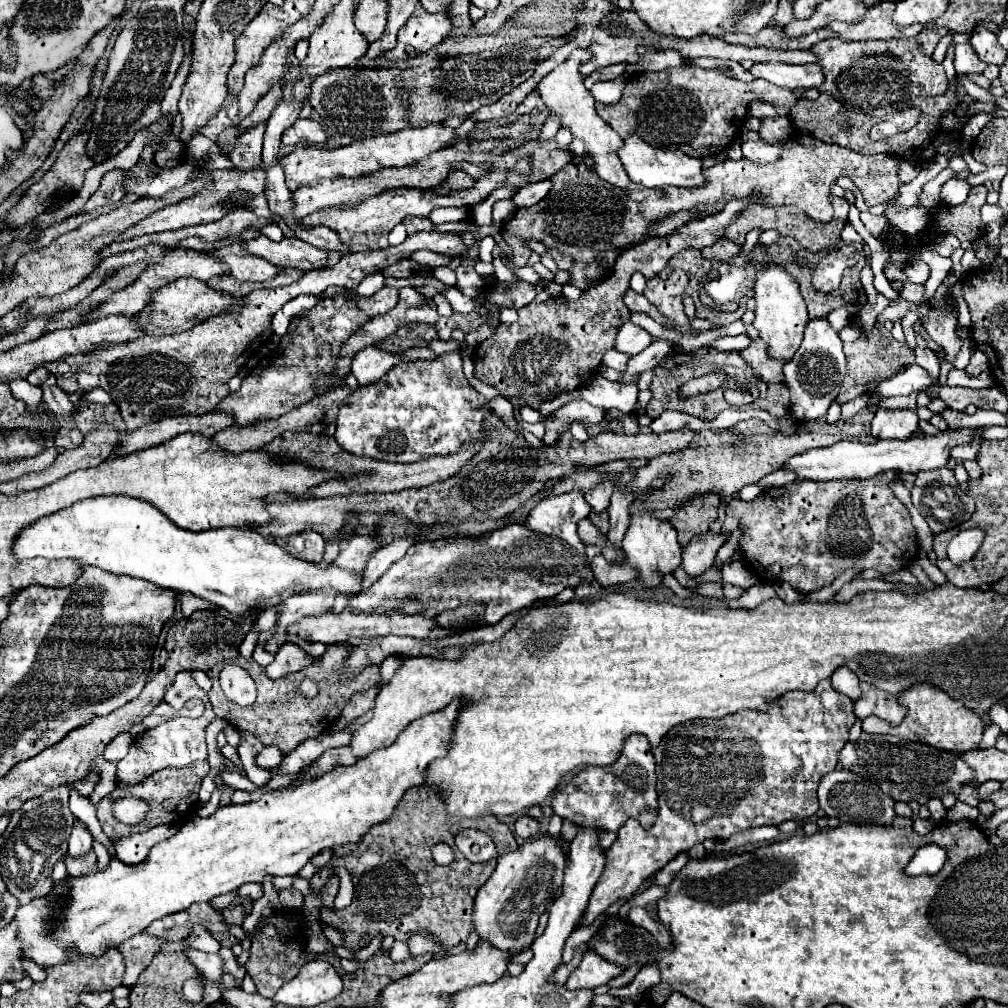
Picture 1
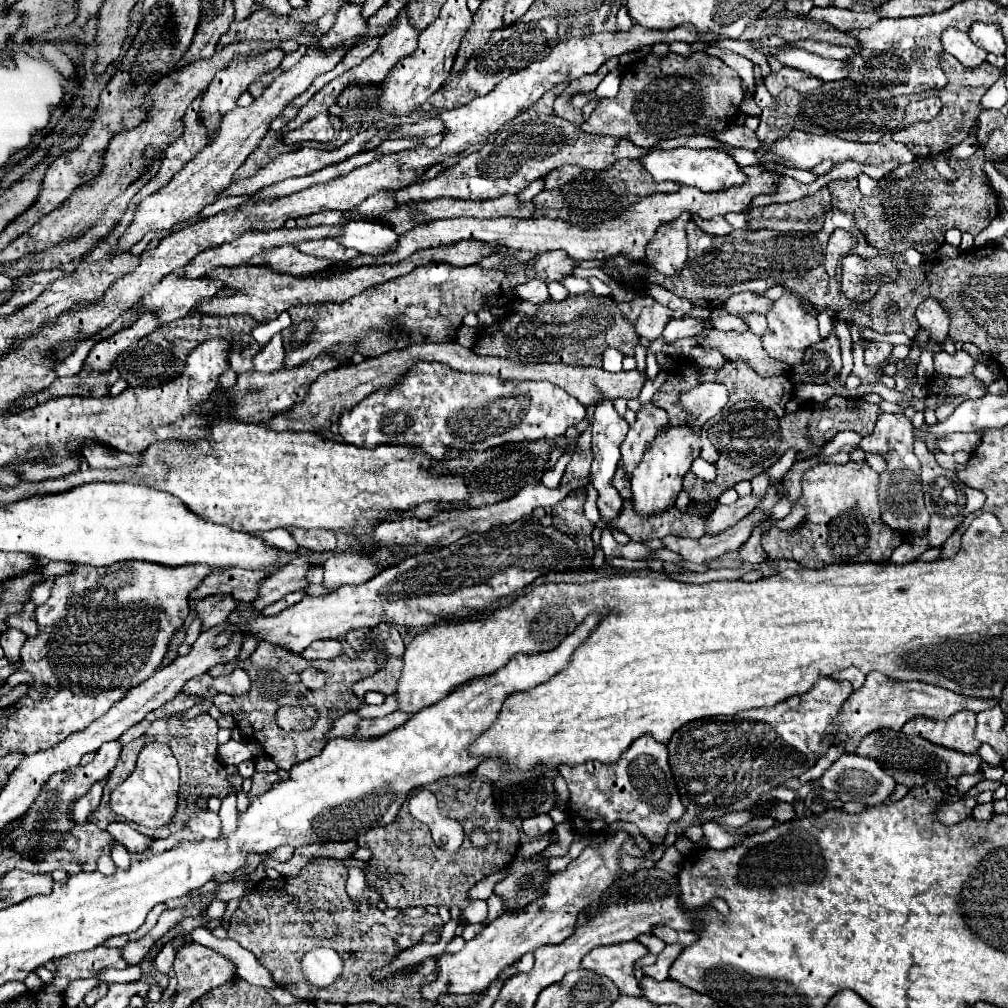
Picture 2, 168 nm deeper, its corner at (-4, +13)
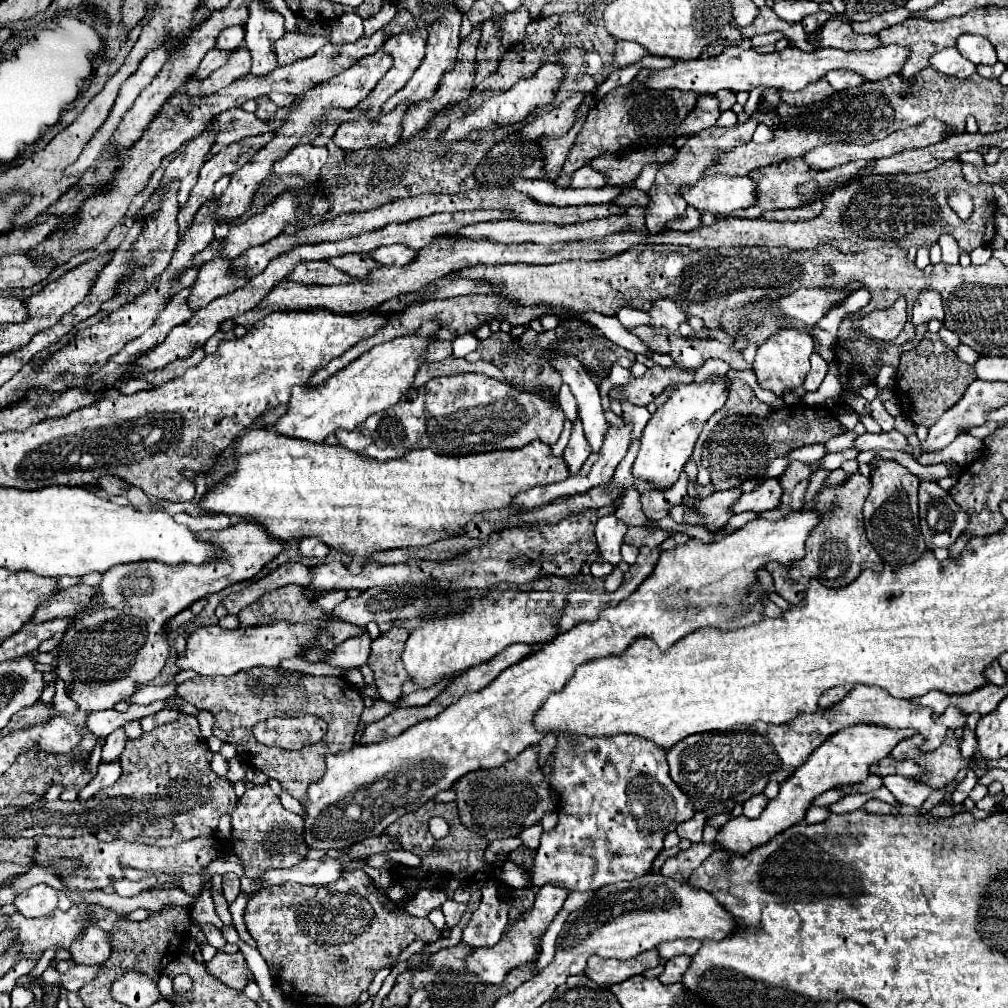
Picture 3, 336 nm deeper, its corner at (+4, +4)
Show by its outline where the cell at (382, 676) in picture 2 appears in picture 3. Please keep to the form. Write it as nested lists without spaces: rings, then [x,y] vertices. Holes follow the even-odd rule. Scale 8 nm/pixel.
[[[393,627],[389,633],[377,637],[371,647],[369,667],[375,673],[375,685],[383,701],[397,701],[401,697],[401,685],[407,681],[407,671],[401,663],[401,653],[409,631],[405,627]]]

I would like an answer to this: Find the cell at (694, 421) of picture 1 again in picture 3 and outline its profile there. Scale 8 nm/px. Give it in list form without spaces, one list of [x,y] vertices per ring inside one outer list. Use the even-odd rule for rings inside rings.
[[[623,403],[623,419],[631,425],[631,441],[637,441],[649,421],[649,411],[645,407],[631,407],[631,403]]]

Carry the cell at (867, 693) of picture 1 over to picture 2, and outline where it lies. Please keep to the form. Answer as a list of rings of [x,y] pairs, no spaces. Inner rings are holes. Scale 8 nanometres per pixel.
[[[871,672],[867,674],[867,680],[863,684],[861,690],[857,690],[839,710],[839,716],[835,718],[835,722],[831,724],[831,730],[827,730],[825,740],[829,746],[843,746],[843,750],[847,754],[855,754],[859,742],[881,728],[891,728],[891,730],[901,730],[905,722],[909,722],[911,718],[937,718],[937,720],[945,720],[947,716],[959,712],[959,710],[971,710],[971,712],[983,712],[993,708],[995,704],[999,704],[1001,698],[997,698],[995,702],[991,700],[983,700],[983,698],[963,698],[963,694],[955,694],[949,692],[945,688],[937,688],[931,684],[923,684],[923,682],[891,682],[887,676],[879,674],[879,672]]]

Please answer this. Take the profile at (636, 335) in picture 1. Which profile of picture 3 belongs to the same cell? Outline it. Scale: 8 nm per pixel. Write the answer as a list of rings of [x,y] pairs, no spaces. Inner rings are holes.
[[[659,299],[657,303],[653,303],[649,315],[651,315],[649,325],[653,329],[663,327],[669,333],[675,333],[679,329],[679,323],[687,319],[687,313],[683,313],[671,299]]]

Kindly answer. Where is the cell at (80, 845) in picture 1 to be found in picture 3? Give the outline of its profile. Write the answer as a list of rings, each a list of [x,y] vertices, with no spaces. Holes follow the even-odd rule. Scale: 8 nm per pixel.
[[[115,761],[115,763],[101,763],[97,777],[79,793],[77,801],[79,801],[79,803],[85,803],[85,801],[91,799],[99,789],[111,787],[111,785],[119,779],[119,775],[121,775],[121,767],[119,767],[117,761]]]

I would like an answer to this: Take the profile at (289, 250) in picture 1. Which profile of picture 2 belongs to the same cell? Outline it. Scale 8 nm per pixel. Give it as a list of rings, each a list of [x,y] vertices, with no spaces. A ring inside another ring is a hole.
[[[329,238],[327,240],[317,240],[317,242],[301,242],[301,244],[295,244],[295,248],[305,252],[305,254],[329,258],[329,260],[335,260],[335,262],[349,262],[351,258],[359,256],[357,250],[345,248],[339,242],[329,240]]]

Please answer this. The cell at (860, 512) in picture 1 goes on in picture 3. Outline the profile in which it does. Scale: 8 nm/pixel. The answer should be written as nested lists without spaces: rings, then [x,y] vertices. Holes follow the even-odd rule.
[[[853,473],[841,485],[823,487],[819,491],[813,509],[821,513],[821,519],[807,537],[807,555],[801,561],[793,561],[791,567],[785,567],[781,563],[767,563],[767,571],[775,579],[775,589],[785,601],[799,603],[797,595],[809,583],[809,577],[817,577],[827,587],[843,587],[851,583],[863,569],[883,567],[881,557],[867,541],[863,529],[863,501],[869,493],[869,487],[869,477]]]

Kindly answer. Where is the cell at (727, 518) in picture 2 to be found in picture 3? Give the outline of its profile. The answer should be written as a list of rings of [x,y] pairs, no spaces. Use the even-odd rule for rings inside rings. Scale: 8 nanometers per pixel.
[[[767,479],[761,487],[753,489],[751,493],[741,495],[739,501],[733,503],[729,513],[737,515],[737,513],[743,513],[743,511],[753,511],[753,513],[769,511],[779,503],[779,495],[781,495],[779,479]]]

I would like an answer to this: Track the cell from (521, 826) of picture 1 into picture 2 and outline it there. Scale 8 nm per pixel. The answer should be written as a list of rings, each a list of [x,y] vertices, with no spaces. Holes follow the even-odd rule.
[[[539,814],[539,816],[523,820],[523,832],[529,838],[541,838],[541,836],[553,832],[553,828],[555,828],[555,822],[551,820],[549,814]]]

